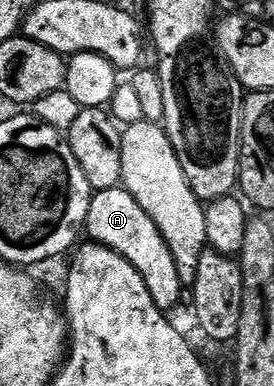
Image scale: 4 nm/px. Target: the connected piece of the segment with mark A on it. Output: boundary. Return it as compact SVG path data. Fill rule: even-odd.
M122 187L100 189L91 198L89 215L85 226L85 233L94 244L104 245L119 253L145 279L145 287L149 287L149 295L153 295L153 303L164 311L171 308L182 299L185 287L177 275L177 263L173 263L173 255L153 219L141 211L141 203L129 195L129 191Z

